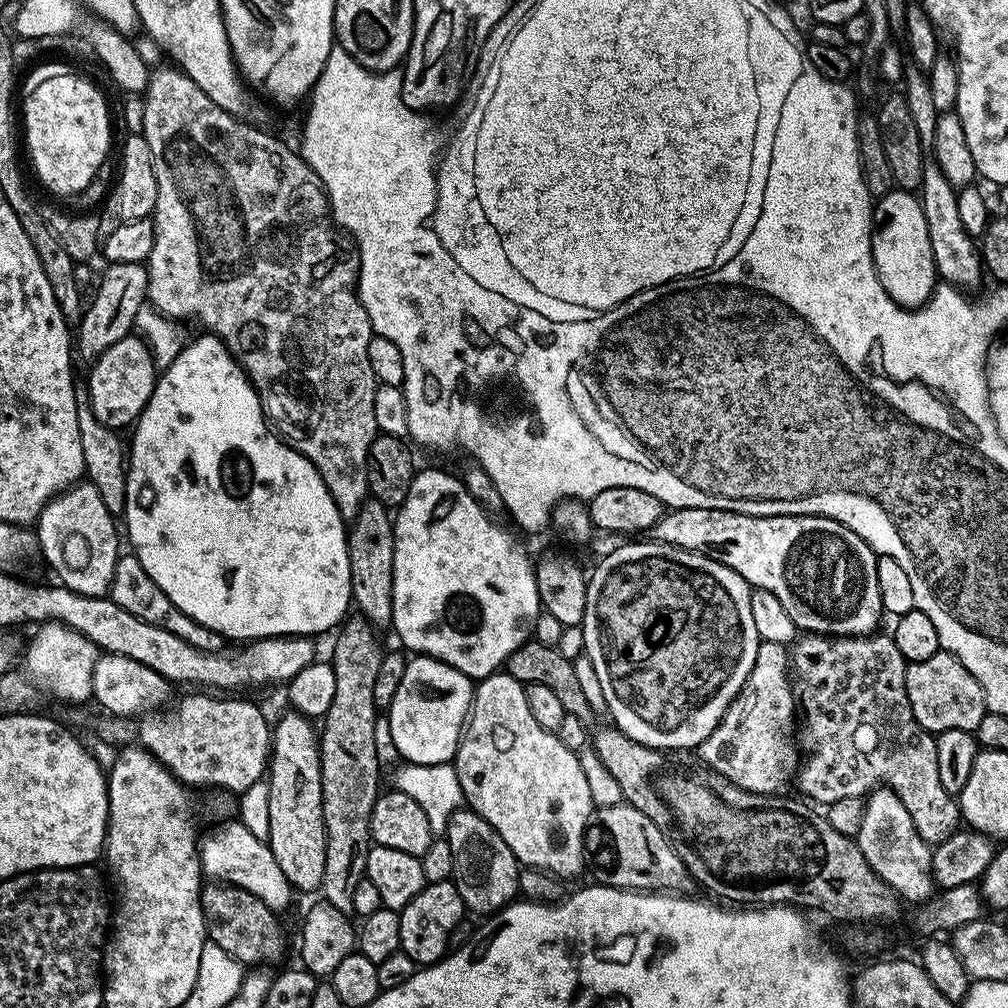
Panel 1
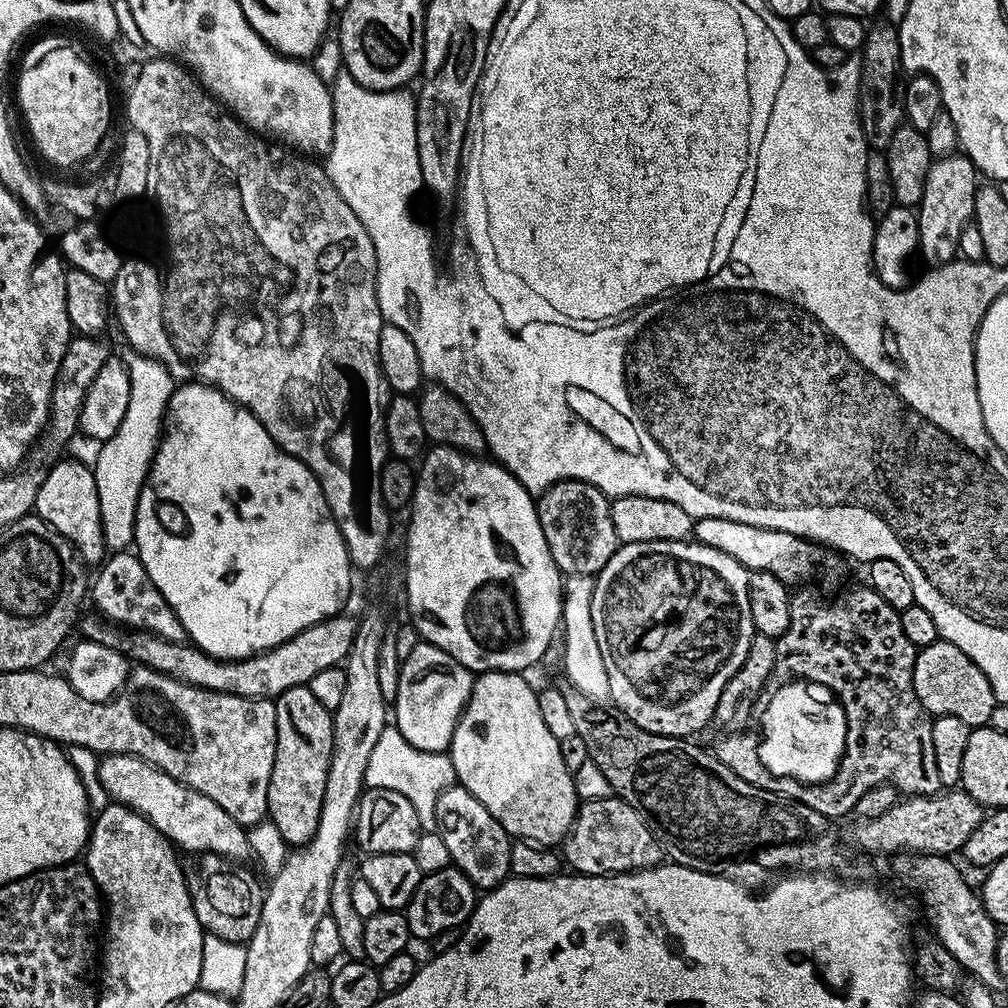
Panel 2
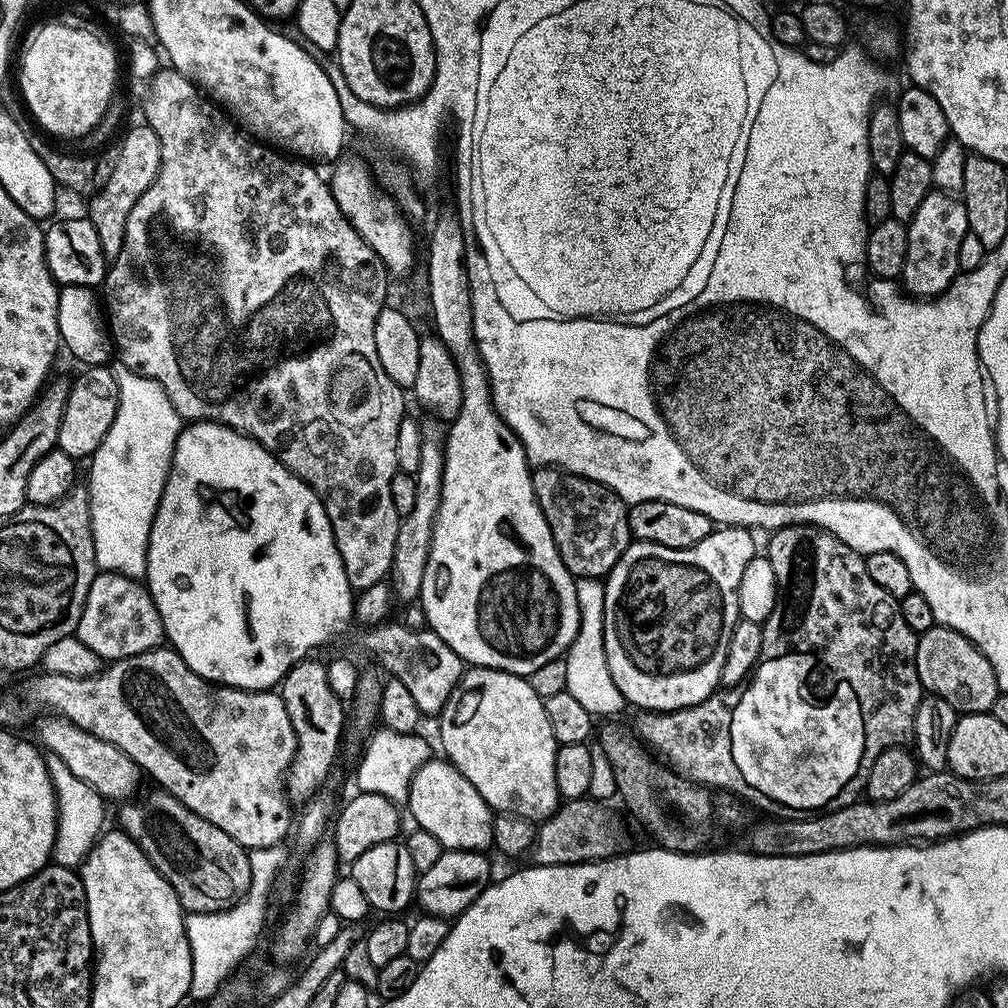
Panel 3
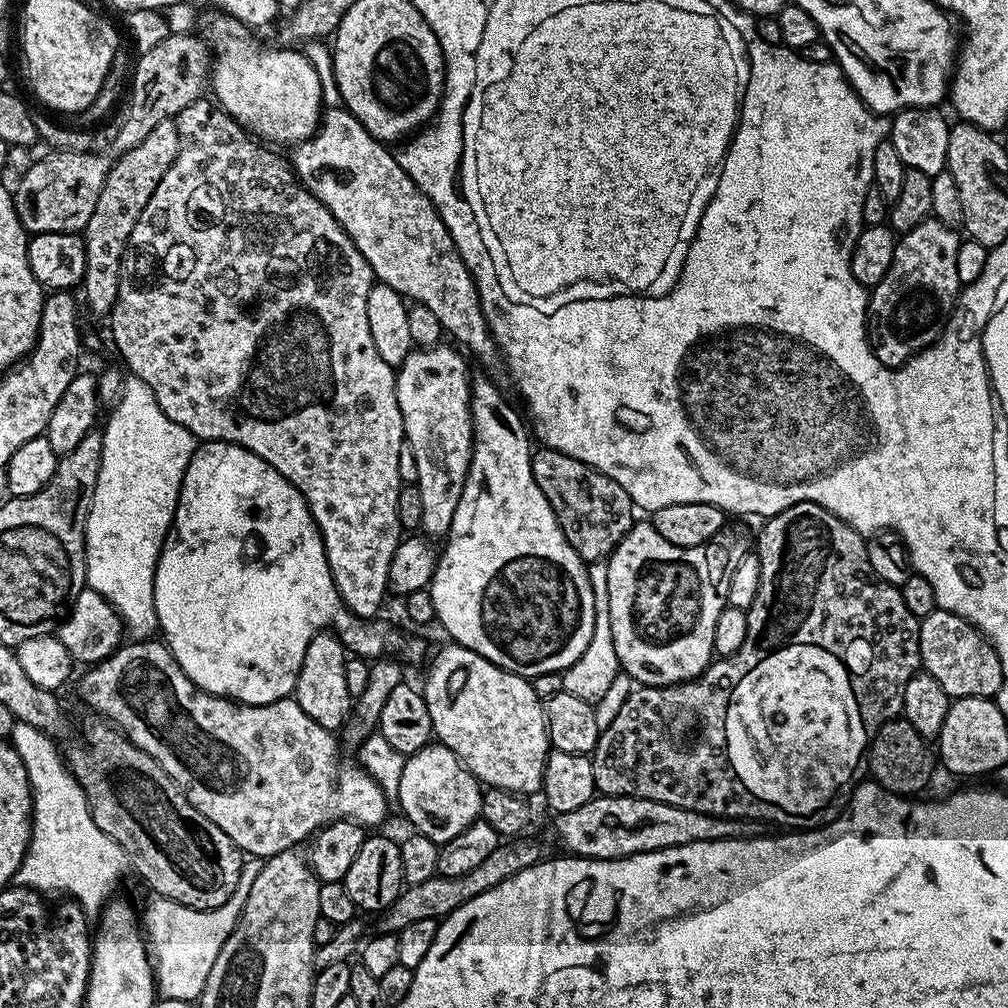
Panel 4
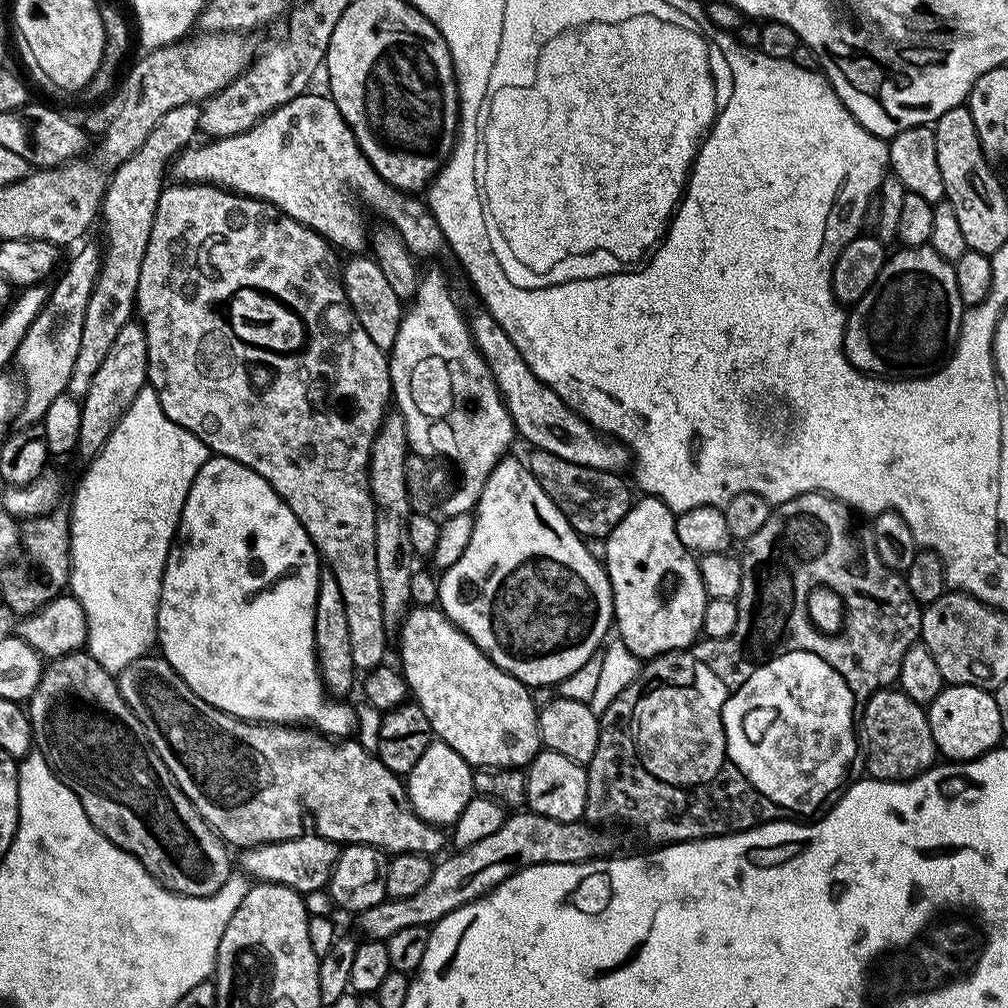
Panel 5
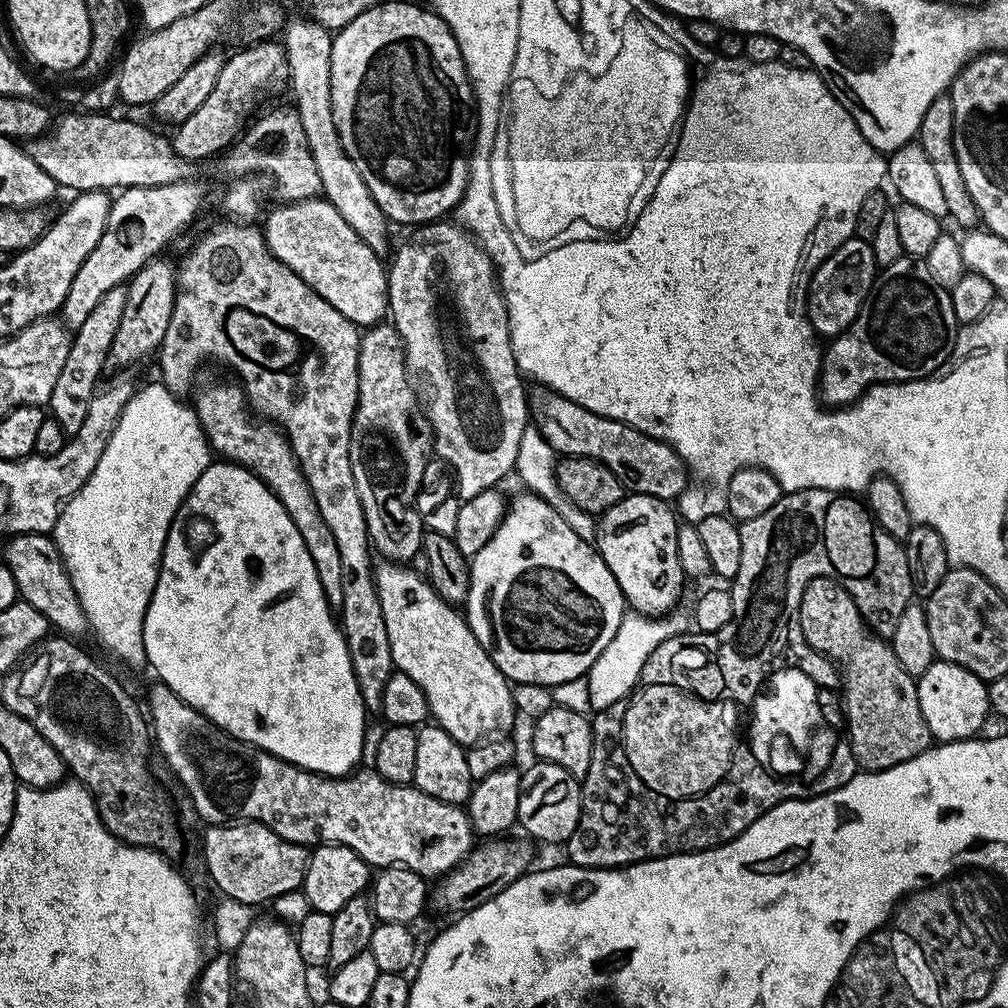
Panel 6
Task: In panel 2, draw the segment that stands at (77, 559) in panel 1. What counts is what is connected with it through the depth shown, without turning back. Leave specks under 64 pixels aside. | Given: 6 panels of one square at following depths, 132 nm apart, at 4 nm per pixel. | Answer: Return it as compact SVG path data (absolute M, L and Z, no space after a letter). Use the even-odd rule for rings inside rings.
M68 459L57 460L54 467L46 474L46 478L38 490L34 512L54 531L62 534L72 543L77 556L84 561L85 565L96 566L106 556L102 514L98 506L96 474L89 465L87 468L82 461Z

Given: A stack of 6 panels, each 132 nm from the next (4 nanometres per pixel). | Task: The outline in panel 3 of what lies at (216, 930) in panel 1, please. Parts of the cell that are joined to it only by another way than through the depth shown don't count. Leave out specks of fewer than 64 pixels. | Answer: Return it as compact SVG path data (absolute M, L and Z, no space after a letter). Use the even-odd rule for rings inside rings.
M155 791L121 803L119 827L138 842L158 874L174 886L174 894L178 894L185 913L225 912L234 907L252 884L249 849L234 842L226 830L218 830L206 818L191 812L169 792Z

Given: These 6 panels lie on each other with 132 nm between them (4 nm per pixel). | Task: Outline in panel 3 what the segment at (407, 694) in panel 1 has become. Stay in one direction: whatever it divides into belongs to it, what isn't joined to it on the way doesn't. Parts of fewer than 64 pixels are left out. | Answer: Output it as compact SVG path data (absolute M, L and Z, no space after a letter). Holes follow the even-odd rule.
M385 622L371 630L365 631L364 640L372 648L388 648L388 668L391 675L418 702L418 710L425 716L435 717L446 701L453 699L458 685L466 671L466 665L446 642L442 642L431 630L408 630L401 622Z

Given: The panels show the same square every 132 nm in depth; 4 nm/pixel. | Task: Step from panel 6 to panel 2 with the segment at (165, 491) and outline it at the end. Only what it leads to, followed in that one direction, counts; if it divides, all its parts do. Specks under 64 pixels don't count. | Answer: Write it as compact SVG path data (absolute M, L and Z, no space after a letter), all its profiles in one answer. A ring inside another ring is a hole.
M125 347L123 351L122 359L130 374L130 403L126 405L122 426L118 426L112 437L99 445L100 453L94 463L104 542L112 550L127 549L136 539L138 494L160 443L164 411L168 408L173 390L178 387L164 363L155 356L143 356L130 347Z

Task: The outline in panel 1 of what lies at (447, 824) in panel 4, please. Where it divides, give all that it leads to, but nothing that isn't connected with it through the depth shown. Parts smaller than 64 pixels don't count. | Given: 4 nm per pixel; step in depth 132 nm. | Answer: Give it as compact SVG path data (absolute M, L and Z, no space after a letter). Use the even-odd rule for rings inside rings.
M467 806L460 807L449 818L446 839L454 854L452 880L458 894L462 894L462 902L469 913L495 914L507 909L512 899L517 899L522 865L510 846L506 846L506 842L502 842L500 835L492 829L490 822L486 822L486 818Z

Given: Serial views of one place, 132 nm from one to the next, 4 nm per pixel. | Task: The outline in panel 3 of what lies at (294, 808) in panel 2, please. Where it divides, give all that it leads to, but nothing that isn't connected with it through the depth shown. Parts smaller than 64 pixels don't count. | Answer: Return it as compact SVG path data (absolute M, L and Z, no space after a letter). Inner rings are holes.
M305 658L288 671L278 691L290 714L290 726L296 731L296 753L292 765L288 767L286 787L288 798L293 805L303 806L325 787L324 782L332 770L332 763L340 752L340 735L346 724L346 704L330 690L326 679L327 663Z

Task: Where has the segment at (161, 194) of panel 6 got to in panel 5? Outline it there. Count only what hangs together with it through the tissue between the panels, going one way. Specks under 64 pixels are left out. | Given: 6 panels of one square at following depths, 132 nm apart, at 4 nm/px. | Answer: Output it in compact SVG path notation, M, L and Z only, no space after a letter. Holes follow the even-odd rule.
M87 244L80 246L85 248L75 249L77 252L73 254L68 269L55 277L56 285L51 285L48 301L42 306L38 318L30 322L30 330L26 330L26 338L22 338L16 351L15 367L24 371L24 402L18 413L21 425L39 425L54 398L67 393L70 373L74 371L74 361L78 359L78 345L82 343L82 318L86 318L86 302L90 302L94 282L100 273L101 249Z

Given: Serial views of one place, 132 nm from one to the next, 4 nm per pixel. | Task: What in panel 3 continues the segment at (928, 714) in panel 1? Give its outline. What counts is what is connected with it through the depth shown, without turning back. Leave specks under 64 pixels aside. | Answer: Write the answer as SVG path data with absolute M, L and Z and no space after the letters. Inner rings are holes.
M933 626L930 630L919 633L916 665L921 689L938 698L946 698L946 702L950 702L957 713L991 713L994 702L1002 694L998 678L994 674L994 666L990 666L986 654L982 654L974 646L974 642L970 642L970 638L966 638L961 632Z

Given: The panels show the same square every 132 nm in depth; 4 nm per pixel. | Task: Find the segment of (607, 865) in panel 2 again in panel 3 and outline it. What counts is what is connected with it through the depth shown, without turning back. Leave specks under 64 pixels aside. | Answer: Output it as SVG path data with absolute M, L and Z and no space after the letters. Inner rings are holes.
M591 798L564 800L546 820L539 821L536 841L530 853L533 865L562 866L589 864L591 860L606 860L621 851L620 844L628 840L620 824L607 812L603 803Z

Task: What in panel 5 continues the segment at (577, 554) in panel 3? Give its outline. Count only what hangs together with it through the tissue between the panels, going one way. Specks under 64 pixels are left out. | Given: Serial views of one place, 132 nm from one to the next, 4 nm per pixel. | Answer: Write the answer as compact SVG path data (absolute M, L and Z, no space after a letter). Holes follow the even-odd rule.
M532 448L529 453L529 456L526 456L526 463L530 474L534 474L538 486L542 486L542 490L546 490L550 502L554 502L554 506L558 506L558 510L562 510L566 522L570 522L570 526L579 536L607 538L614 530L614 526L618 526L618 522L622 522L622 518L626 518L626 514L633 506L634 495L632 496L633 489L630 484L630 489L628 489L627 482L623 480L625 478L623 475L606 470L594 470L590 466L578 466L578 462L566 462L566 458L558 458L558 454L550 454L550 450Z

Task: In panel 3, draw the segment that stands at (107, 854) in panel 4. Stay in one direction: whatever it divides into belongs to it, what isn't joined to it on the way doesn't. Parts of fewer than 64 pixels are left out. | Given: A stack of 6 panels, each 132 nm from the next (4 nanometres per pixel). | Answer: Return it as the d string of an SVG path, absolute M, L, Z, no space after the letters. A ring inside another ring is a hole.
M54 755L47 757L48 773L56 788L56 845L52 847L55 863L76 868L84 863L88 852L96 844L98 837L105 831L104 807L106 801L82 778L72 773L62 758Z

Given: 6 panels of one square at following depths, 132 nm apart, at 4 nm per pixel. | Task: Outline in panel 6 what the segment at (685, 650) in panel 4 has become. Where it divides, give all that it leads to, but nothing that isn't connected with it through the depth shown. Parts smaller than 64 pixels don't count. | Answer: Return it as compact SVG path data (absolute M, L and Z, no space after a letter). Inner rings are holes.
M626 494L610 510L600 513L596 523L594 547L606 562L610 574L618 582L627 607L633 613L644 616L663 617L677 607L684 592L686 577L678 562L678 516L672 513L673 505L667 500L650 498L646 494Z

